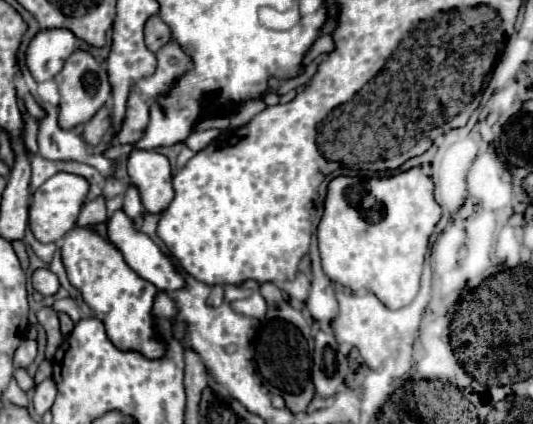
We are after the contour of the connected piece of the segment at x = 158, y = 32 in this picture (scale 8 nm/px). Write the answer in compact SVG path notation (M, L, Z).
M159 16L149 18L149 22L145 24L145 44L147 44L147 48L151 52L157 52L169 40L171 40L171 30L167 28L167 24Z

